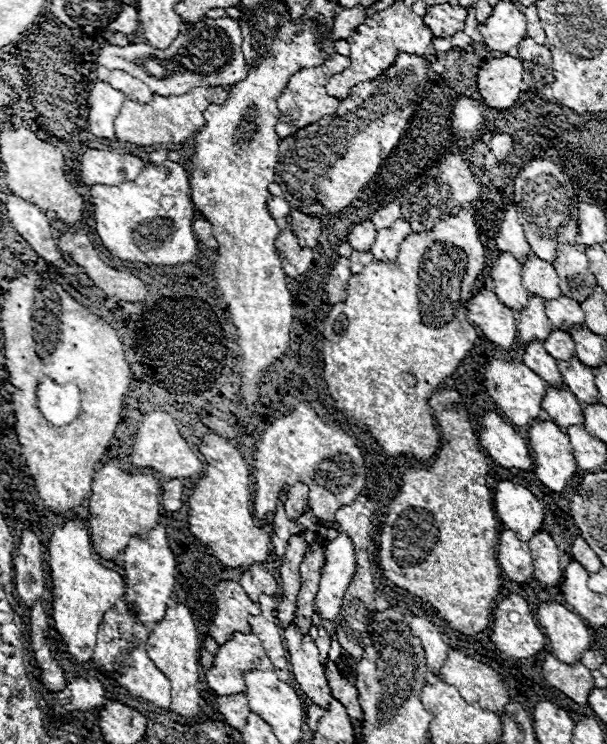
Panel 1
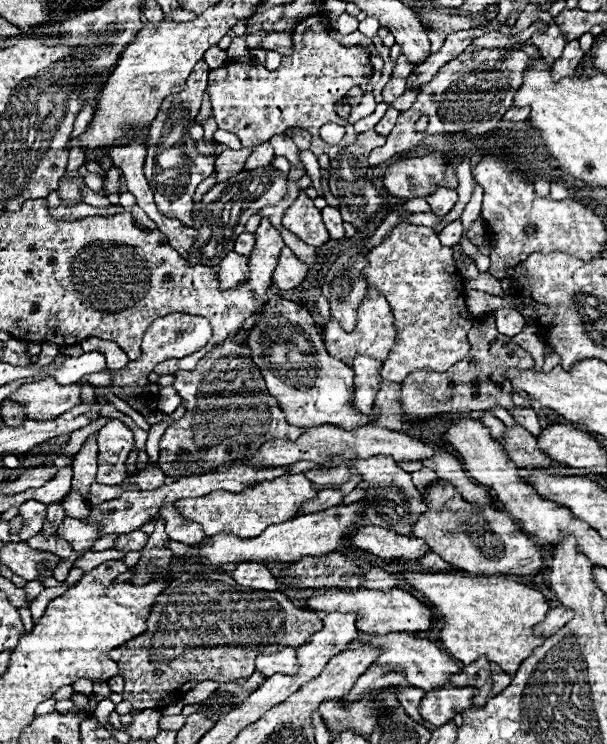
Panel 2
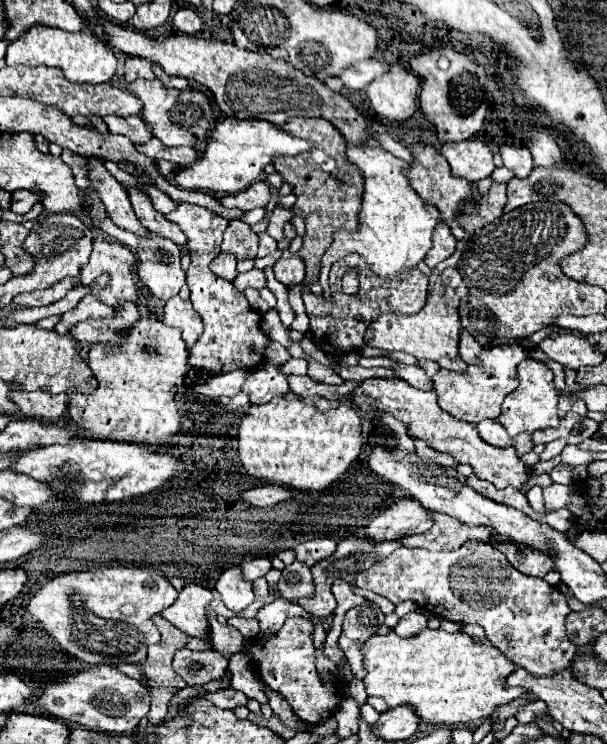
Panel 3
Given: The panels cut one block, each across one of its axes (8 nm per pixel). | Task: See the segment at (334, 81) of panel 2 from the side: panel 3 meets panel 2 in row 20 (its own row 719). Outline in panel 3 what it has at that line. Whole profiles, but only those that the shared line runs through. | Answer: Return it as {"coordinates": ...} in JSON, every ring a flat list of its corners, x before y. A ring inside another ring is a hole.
{"coordinates":[[288,618,274,636,256,638,248,646,248,654,256,664,258,676,270,690,278,692,292,706,294,714,306,724,318,724,328,720,344,698,344,690,340,694,340,686,328,688,322,684,322,678,316,670,316,650,310,636,312,630,314,626,308,620]]}

